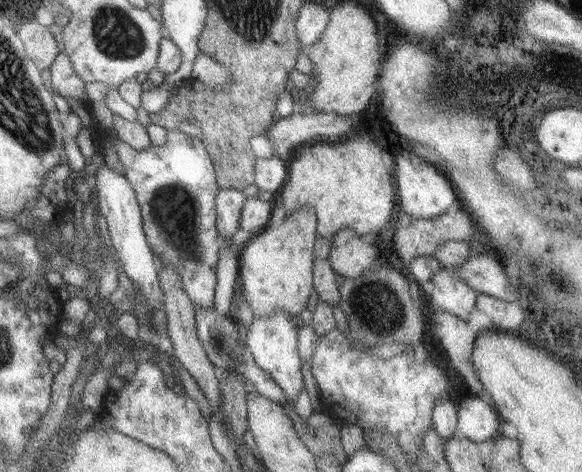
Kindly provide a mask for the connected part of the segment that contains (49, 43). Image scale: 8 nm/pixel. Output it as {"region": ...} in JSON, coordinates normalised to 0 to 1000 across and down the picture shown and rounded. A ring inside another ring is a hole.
{"region":[[[62,40],[34,49],[29,59],[29,70],[45,100],[46,121],[55,125],[69,148],[81,146],[103,114],[91,70]]]}

